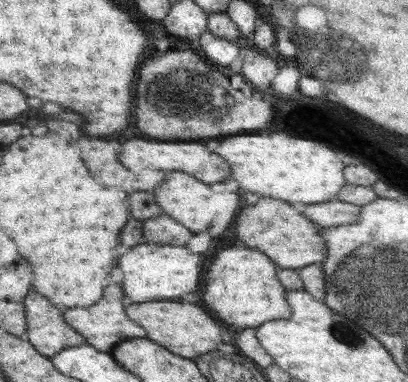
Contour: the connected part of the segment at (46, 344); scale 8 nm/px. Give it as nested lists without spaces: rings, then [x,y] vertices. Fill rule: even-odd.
[[[32,290],[22,302],[26,304],[28,340],[40,355],[53,358],[59,351],[86,343],[84,336],[64,318],[64,309],[56,307],[39,291]]]

